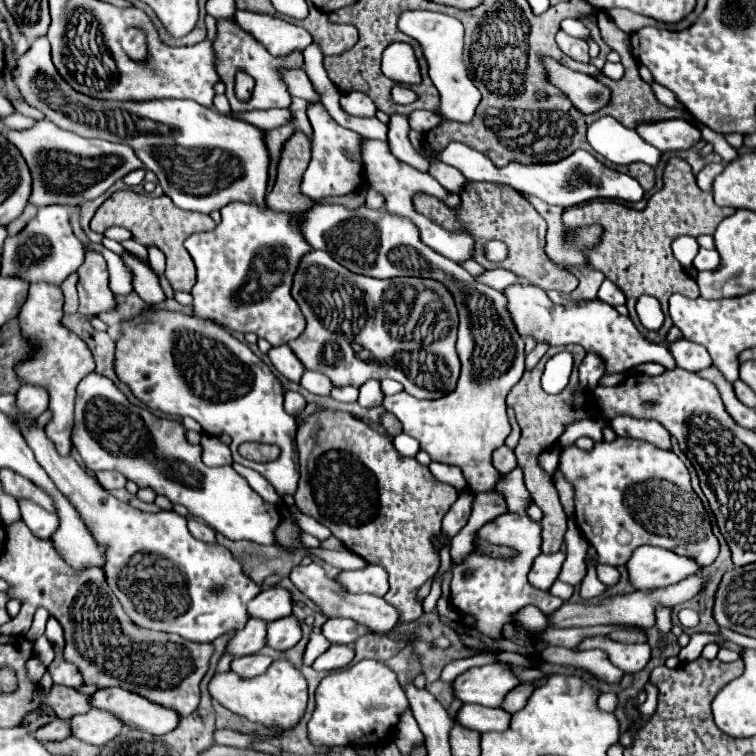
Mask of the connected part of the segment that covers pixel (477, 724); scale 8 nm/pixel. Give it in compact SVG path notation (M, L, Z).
M464 704L460 708L460 712L456 714L456 720L462 726L468 726L472 730L478 732L502 732L510 726L510 718L512 714L500 708L488 708L488 706L480 706L480 704Z

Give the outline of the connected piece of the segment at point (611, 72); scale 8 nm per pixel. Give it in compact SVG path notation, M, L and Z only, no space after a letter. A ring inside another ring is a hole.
M607 61L602 68L602 73L613 80L619 80L624 75L624 67L620 62L611 63Z

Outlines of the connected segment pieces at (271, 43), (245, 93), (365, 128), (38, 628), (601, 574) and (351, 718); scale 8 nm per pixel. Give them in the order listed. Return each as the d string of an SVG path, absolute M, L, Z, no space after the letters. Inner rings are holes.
M236 10L234 20L246 32L252 32L252 36L262 42L270 54L288 54L292 50L304 50L312 42L312 36L304 28L290 24L282 18Z
M238 74L238 97L240 100L248 100L252 96L252 78L246 74Z
M332 102L328 106L328 112L332 114L332 118L348 128L348 130L354 130L358 134L362 134L364 138L374 138L374 140L388 140L388 126L382 124L378 118L358 118L358 116L350 116L346 114L338 102Z
M39 608L33 618L30 630L26 634L26 638L36 641L45 632L46 623L49 618L49 613L44 608Z
M598 564L596 571L598 579L607 586L613 586L620 580L620 573L613 566Z
M362 660L346 670L328 674L320 682L316 690L316 708L308 722L308 734L314 746L378 746L390 740L390 728L400 722L406 710L408 698L396 674L378 660Z

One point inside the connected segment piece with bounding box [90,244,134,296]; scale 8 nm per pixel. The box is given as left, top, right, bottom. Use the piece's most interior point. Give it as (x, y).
(121, 278)

